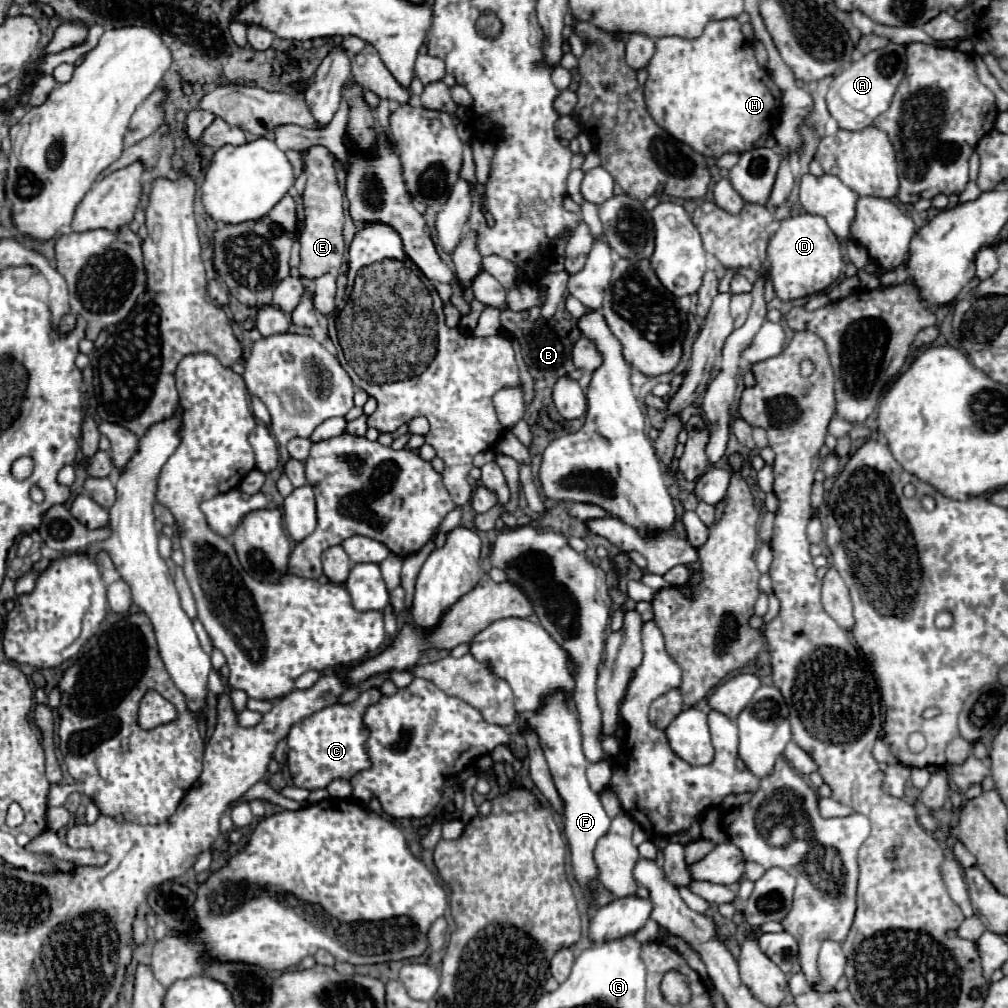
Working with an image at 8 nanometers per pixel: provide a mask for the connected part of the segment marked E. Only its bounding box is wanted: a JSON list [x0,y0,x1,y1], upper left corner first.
[299,146,345,280]

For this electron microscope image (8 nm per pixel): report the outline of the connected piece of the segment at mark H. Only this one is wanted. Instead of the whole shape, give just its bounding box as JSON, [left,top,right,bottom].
[645,18,781,158]

